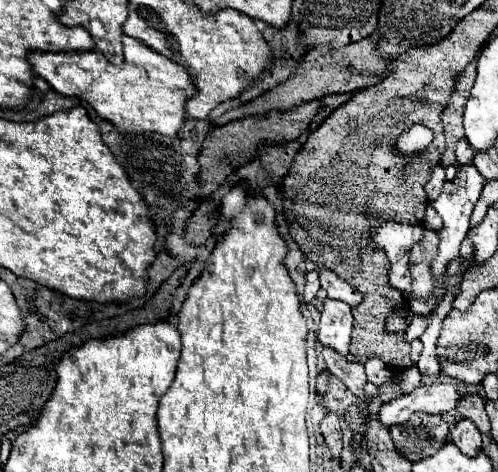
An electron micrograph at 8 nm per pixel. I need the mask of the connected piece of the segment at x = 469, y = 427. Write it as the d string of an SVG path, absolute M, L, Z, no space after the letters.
M462 418L460 422L456 422L456 426L452 428L452 442L466 452L468 456L474 456L474 452L478 452L478 448L482 448L482 440L480 440L480 432L476 428L476 424L468 418Z

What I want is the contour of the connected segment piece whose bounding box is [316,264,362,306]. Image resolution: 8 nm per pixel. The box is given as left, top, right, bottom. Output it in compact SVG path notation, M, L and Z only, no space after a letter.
M318 264L316 270L320 274L320 286L328 292L328 298L344 300L350 306L356 306L362 300L362 294L356 292L356 288L352 288L350 284L346 284L340 276L336 276L328 266Z

